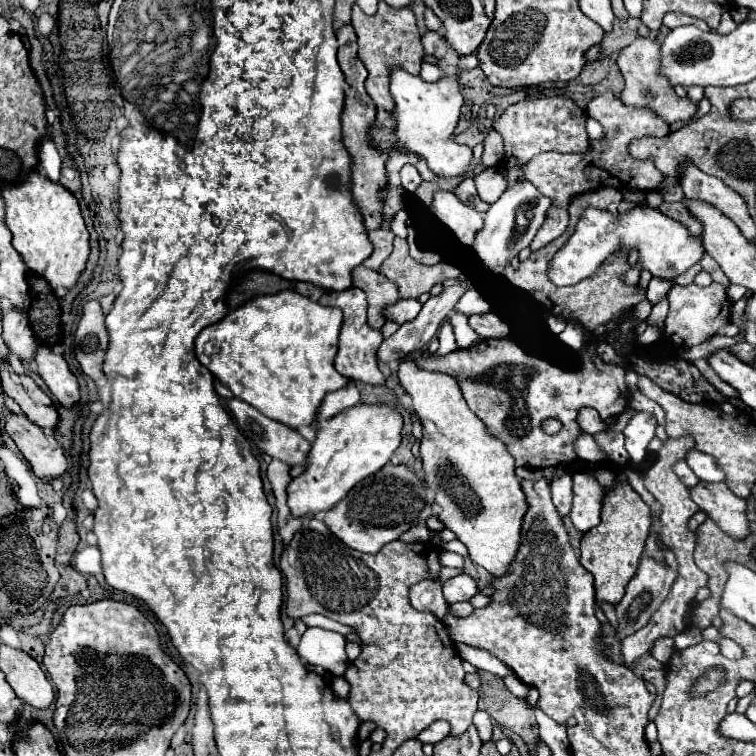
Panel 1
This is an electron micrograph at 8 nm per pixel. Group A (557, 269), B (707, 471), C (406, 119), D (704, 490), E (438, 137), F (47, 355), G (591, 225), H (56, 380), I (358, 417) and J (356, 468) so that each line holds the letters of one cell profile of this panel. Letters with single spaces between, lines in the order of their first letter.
A G
B
C E
D
F H
I J

